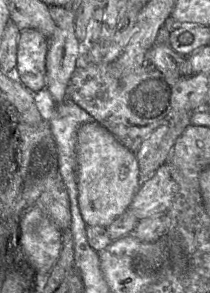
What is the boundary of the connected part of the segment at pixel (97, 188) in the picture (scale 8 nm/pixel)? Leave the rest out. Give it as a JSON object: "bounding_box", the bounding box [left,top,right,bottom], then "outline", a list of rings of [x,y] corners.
{"bounding_box":[76,121,141,226],"outline":[[[97,121],[82,124],[76,141],[78,204],[87,226],[110,225],[129,209],[141,185],[136,153]]]}

